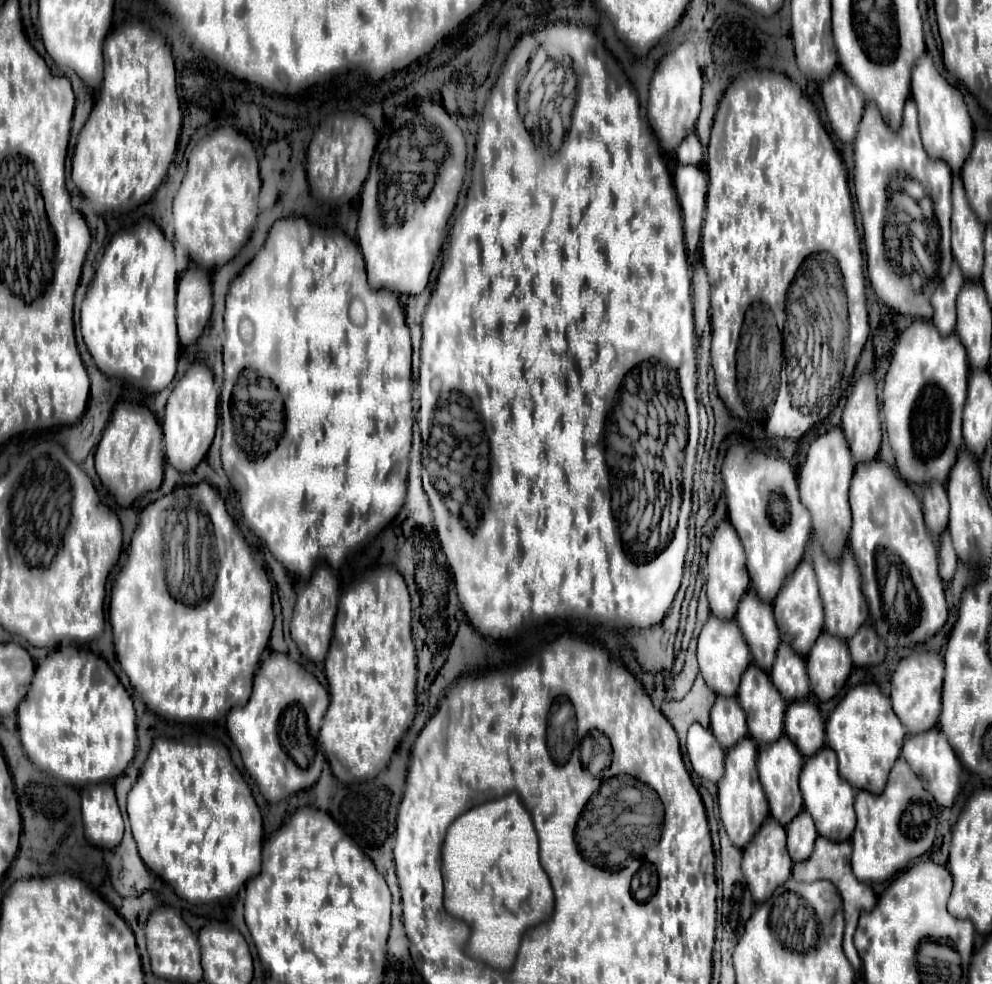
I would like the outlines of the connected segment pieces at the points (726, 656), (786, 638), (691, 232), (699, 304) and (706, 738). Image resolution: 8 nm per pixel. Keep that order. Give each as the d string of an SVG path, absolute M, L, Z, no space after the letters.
M711 615L699 633L697 661L699 661L699 669L701 669L701 675L707 683L707 687L713 689L717 695L733 697L737 693L741 673L751 665L749 647L745 645L745 639L741 635L737 621L723 621L723 619L717 619Z
M805 559L801 561L801 565L797 565L797 569L787 577L781 593L775 597L773 609L775 609L777 627L781 629L781 641L787 645L793 645L793 649L797 649L801 657L805 657L813 647L813 641L817 641L817 637L823 631L823 603L817 591L813 563Z
M679 165L675 169L675 191L681 205L685 243L689 255L699 247L701 225L705 215L705 193L707 193L707 173L697 165Z
M695 265L693 269L691 291L693 291L693 307L695 307L695 335L701 337L705 327L709 325L709 281L703 265Z
M693 723L687 733L687 757L693 771L703 780L717 783L725 771L725 751L717 745L711 729Z

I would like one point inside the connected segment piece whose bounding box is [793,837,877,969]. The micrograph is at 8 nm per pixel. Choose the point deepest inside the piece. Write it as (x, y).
(830, 860)

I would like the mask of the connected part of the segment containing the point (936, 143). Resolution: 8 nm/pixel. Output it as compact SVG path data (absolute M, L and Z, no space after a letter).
M925 53L915 69L913 69L913 79L911 79L911 89L913 89L913 101L919 111L919 127L921 127L921 139L925 145L925 151L929 153L931 159L943 159L953 173L961 171L961 165L971 153L973 147L974 127L971 117L967 113L967 105L963 101L963 95L959 89L949 85L945 77L935 69L929 53Z

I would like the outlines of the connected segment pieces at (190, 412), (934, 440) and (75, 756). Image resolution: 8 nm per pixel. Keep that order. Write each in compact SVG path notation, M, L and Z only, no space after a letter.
M203 365L189 367L189 371L169 395L163 417L165 459L179 473L193 473L201 459L207 455L217 429L217 397L219 393L215 389L213 373L209 371L209 367Z
M913 321L913 325L907 327L899 337L883 383L883 415L889 445L895 453L895 467L901 479L915 485L929 481L945 483L949 479L949 469L955 465L957 453L963 447L961 411L965 403L967 375L969 375L967 353L957 335L941 337L939 331L929 321Z
M73 647L49 653L45 661L37 665L33 685L17 709L17 723L23 749L33 765L69 783L101 783L115 779L135 757L137 733L133 701L105 659L95 653L77 651Z

